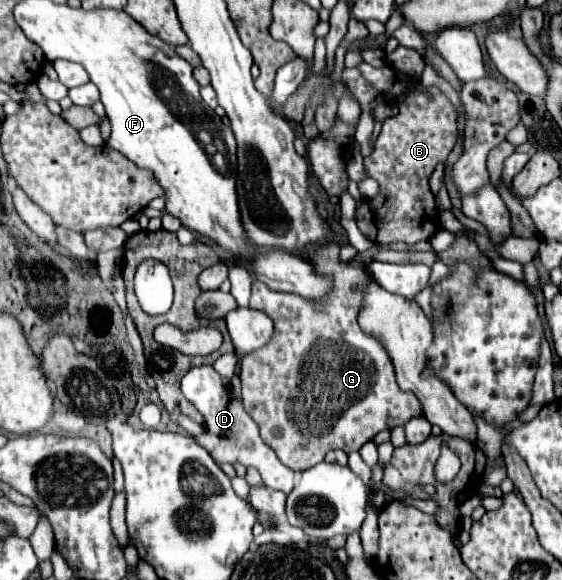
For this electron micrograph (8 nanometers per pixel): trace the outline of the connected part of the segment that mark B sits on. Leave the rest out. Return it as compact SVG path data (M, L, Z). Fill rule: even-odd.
M429 88L433 98L429 100L427 94L407 92L399 98L399 114L391 116L383 122L381 134L375 142L375 150L371 156L365 158L365 174L379 182L379 192L373 198L363 198L355 208L355 222L359 230L379 246L391 246L393 242L405 242L407 246L415 246L421 240L431 240L439 232L439 208L435 202L435 194L429 188L429 176L433 174L439 162L445 162L453 144L457 140L457 126L455 126L455 108L451 102L437 90Z

